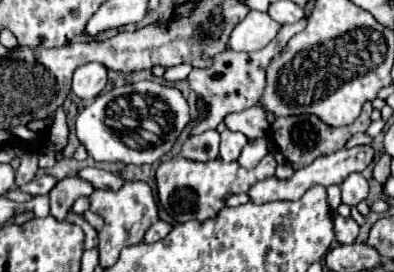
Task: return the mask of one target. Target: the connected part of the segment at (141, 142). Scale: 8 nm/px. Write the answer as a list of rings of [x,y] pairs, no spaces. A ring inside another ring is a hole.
[[[151,80],[127,84],[99,94],[77,116],[77,138],[97,162],[151,164],[171,150],[177,136],[189,124],[189,106],[177,88]]]

